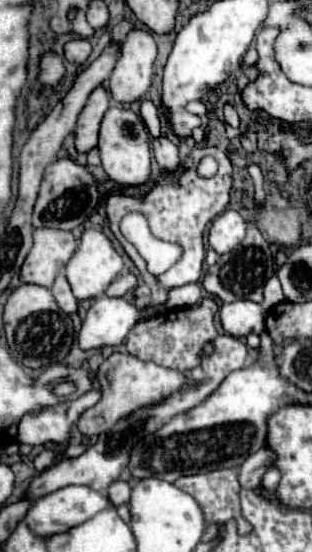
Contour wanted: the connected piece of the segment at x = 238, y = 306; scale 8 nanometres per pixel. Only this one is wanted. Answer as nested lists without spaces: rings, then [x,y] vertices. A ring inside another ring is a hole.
[[[253,301],[223,303],[219,309],[221,325],[227,335],[245,337],[249,333],[261,333],[265,329],[265,309]]]

